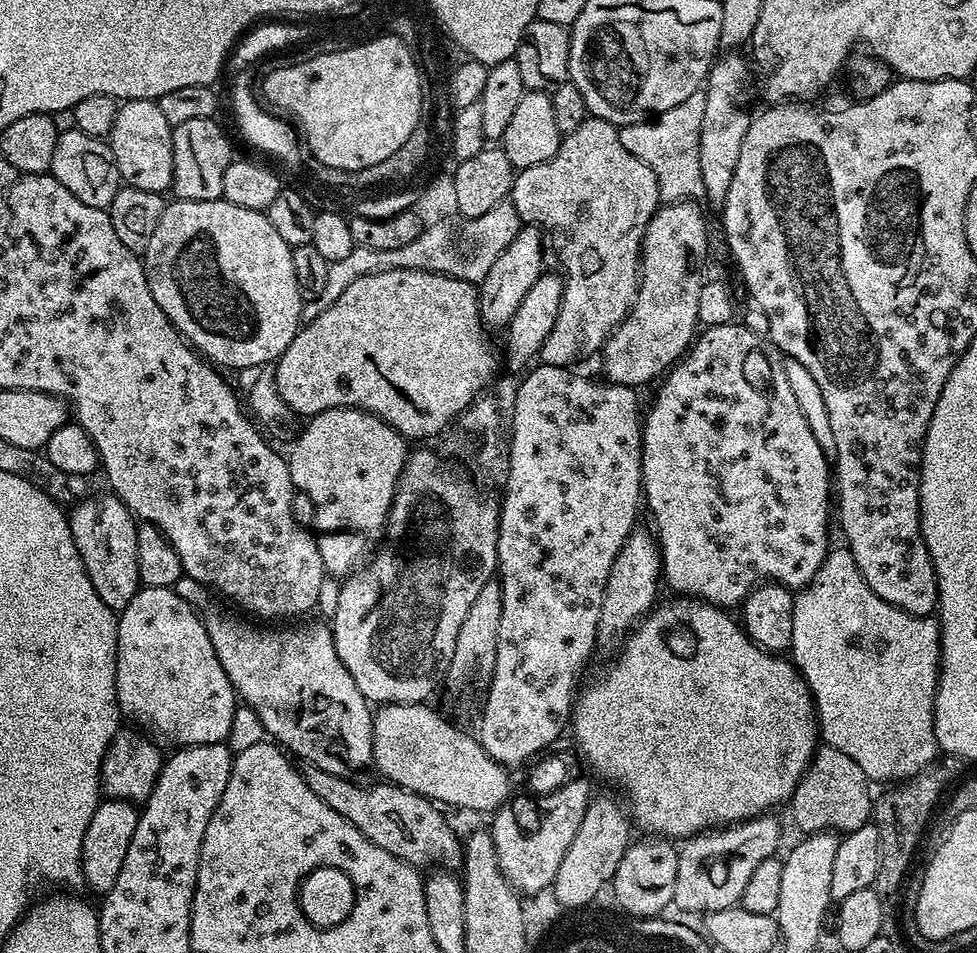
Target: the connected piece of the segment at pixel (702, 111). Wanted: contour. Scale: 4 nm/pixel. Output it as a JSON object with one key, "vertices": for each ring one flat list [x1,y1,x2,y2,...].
{"vertices":[[701,90,690,94,686,102,678,102,671,110,659,112,654,117,638,122,626,124,619,129,620,141,634,158,638,158,650,170,654,170,660,198,664,204,673,204,679,200,696,200,704,196,704,183,702,182,702,166,698,166,698,142,702,134,702,118,706,118,706,91]]}

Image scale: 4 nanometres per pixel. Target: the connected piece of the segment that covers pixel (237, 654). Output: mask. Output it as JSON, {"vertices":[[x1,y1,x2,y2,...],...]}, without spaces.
{"vertices":[[181,575,174,590,197,613,202,614,204,629,214,646,214,654,218,654,218,662,222,662,222,670,226,670,228,681,232,683,237,697,243,703,245,700,256,711,261,726,273,736,269,737,277,745,283,746,293,757,301,756,305,765,320,768,326,774,335,776,352,778,355,772,372,764,374,712,362,690,354,686,354,678,350,678,346,666,342,666,338,650,334,650,331,627,327,623,304,624,301,628,255,628,244,620,223,616,216,608,208,608,209,589,194,578]]}

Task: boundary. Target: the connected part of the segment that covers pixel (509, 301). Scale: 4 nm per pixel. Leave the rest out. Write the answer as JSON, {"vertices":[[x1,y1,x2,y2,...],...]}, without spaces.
{"vertices":[[524,226,514,238,514,242,510,242,510,246,506,246,506,250,498,254,494,266,490,266,490,274,486,274,486,278,478,286,480,318,489,329,503,329,510,322,510,318,514,318,514,310,518,310,530,286,534,286,534,282,538,282,538,278,545,271,544,248,546,252,546,240,541,229]]}

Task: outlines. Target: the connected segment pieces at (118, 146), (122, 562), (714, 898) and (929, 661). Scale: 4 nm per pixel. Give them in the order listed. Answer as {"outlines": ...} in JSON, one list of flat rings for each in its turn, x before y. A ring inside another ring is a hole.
{"outlines":[[[126,100,117,107,114,126,106,143,112,150,121,181,127,187,161,194,171,189,174,174,172,129,173,125,166,122,155,100]],[[115,494,107,495,93,495,87,500,79,501,71,509,70,523,76,549,98,598,102,598,106,606,110,606,113,612,119,614,136,597,141,587,136,553,138,524,128,507]],[[772,814,753,816,739,824,687,837,685,848,679,849,678,882,674,882,675,907,697,914,737,907,743,901,750,874,754,874,758,862,777,855,779,844,780,824]],[[844,546,833,547,829,551,828,555,824,557,822,566,814,574,814,578,805,588,801,588,795,593,795,598,794,634,792,635,790,659,812,691,812,700,816,703,818,732,823,743,834,750,842,750,842,754,847,754,849,758,854,758,854,762,858,762,858,766,862,766,862,774,866,774,869,781,872,782,876,782,876,780,899,782,918,774,918,770,925,768,938,756,936,731,934,730,936,684,940,680,940,626,937,617,935,615,915,616,878,598,878,594,874,594,874,590,870,590,866,578,862,578,851,552]]]}

